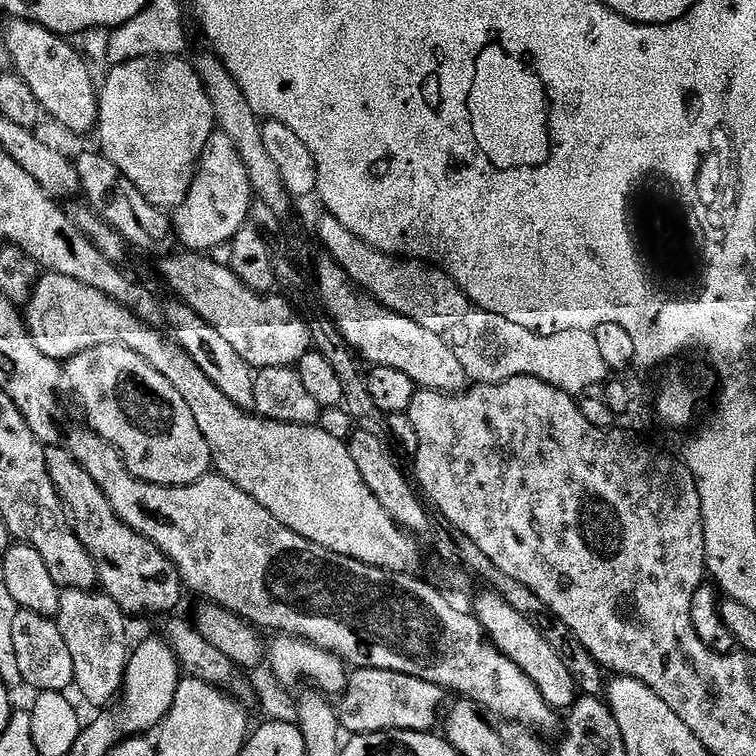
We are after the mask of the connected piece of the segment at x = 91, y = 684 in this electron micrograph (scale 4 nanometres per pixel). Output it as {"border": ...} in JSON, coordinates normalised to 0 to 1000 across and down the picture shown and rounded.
{"border":[[[90,778],[81,782],[79,808],[71,816],[79,828],[78,845],[93,860],[93,870],[98,870],[99,909],[122,931],[143,934],[157,922],[164,907],[164,888],[169,880],[172,851],[169,852],[169,825],[167,811],[159,806],[156,796],[132,780]]]}

